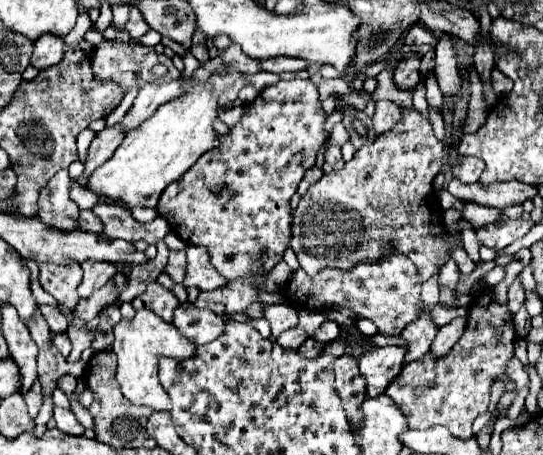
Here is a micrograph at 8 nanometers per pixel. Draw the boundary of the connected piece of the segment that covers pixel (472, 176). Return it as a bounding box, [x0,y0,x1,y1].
[451,157,483,183]

